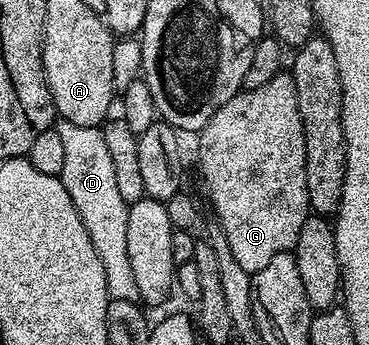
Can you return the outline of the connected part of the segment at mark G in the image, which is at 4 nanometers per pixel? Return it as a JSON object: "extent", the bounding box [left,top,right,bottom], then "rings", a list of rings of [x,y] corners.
{"extent":[198,73,312,272],"rings":[[[279,73],[268,81],[268,85],[260,85],[260,89],[241,90],[237,95],[233,95],[212,118],[204,124],[198,139],[198,167],[202,170],[202,179],[206,182],[206,191],[210,194],[210,203],[214,206],[213,218],[224,229],[224,237],[228,237],[228,245],[232,248],[232,257],[240,265],[240,269],[248,272],[259,271],[276,257],[276,253],[285,251],[293,252],[296,241],[300,237],[300,229],[304,226],[304,221],[312,213],[310,202],[308,201],[308,181],[306,180],[306,142],[304,141],[304,125],[300,121],[300,105],[296,101],[296,85],[293,74]]]}

